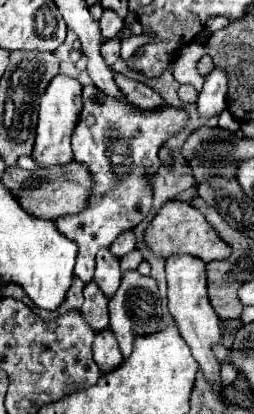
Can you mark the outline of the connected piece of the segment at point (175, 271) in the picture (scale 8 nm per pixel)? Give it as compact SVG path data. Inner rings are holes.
M172 256L166 260L166 278L168 278L168 308L174 316L180 334L190 346L196 362L200 364L206 378L214 382L214 390L220 394L220 362L212 354L212 344L222 340L222 330L218 324L218 314L208 302L206 294L206 264L194 256Z

